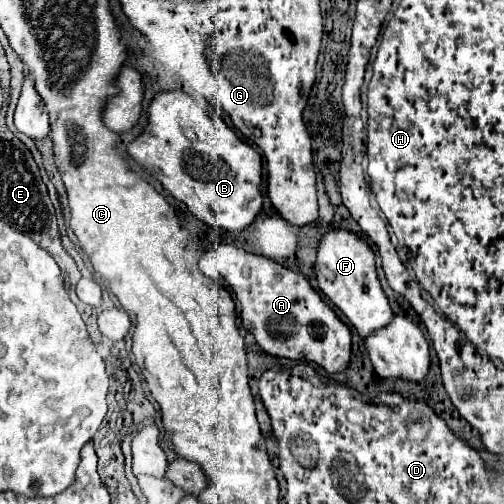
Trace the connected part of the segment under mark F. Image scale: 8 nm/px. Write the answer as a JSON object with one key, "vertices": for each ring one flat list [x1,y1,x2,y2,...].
{"vertices":[[347,230,327,232,317,252,315,274,317,274,317,284,323,290,323,294,345,314,349,324,357,330,357,334,363,340,391,324,393,312,377,278,375,254,369,248,369,244,357,238,355,234]]}

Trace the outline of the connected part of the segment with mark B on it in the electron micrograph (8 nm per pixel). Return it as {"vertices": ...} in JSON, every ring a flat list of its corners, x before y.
{"vertices":[[181,90,161,92,153,98,153,102,149,104,149,124,145,132,135,142,129,144,127,152,149,174,153,174,153,178,157,178,173,198,187,204,193,216,197,216,201,222,213,228,241,232,255,220,255,216,263,208,263,194,261,194,263,166,259,152,249,144,243,144,239,136,233,132,233,128,229,128,223,120,221,124,213,122,195,104,195,100]]}

